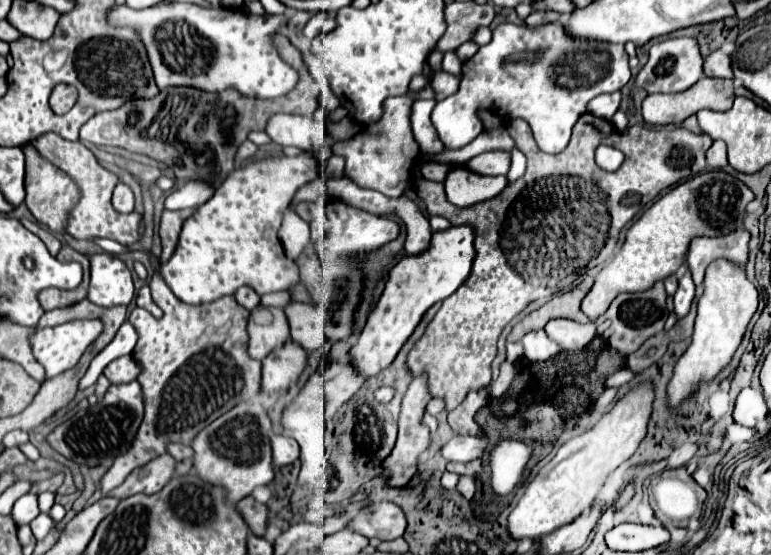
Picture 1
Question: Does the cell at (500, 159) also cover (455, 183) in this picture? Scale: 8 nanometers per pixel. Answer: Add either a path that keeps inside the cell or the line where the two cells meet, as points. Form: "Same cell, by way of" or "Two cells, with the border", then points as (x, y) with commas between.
Two cells, with the border (464, 164), (465, 167), (469, 169), (469, 171), (477, 173), (477, 175), (483, 177), (506, 176)

